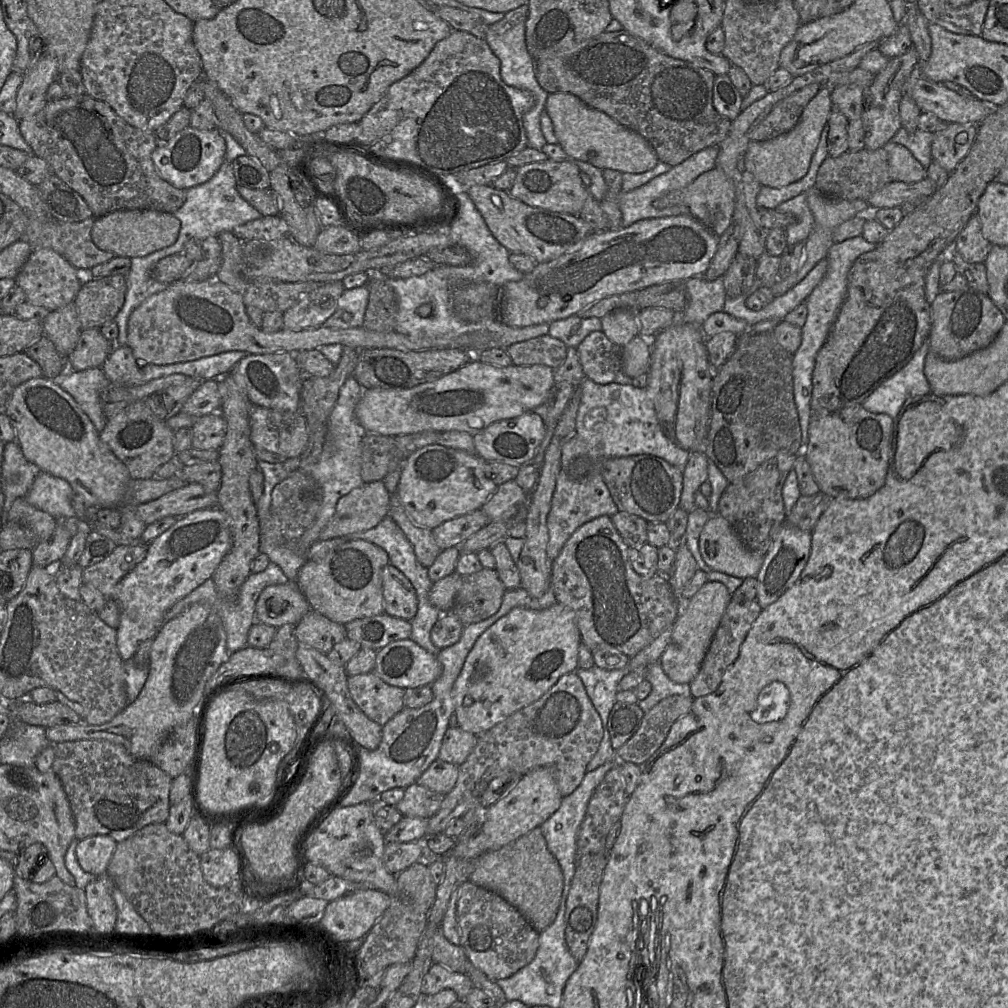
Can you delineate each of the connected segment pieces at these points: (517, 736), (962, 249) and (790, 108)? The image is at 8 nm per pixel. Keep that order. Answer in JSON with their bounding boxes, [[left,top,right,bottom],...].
[[427,672,603,836],[953,214,991,263],[750,84,822,141]]

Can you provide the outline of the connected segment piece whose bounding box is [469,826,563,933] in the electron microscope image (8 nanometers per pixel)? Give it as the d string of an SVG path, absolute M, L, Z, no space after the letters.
M540 826L498 850L481 854L469 881L505 899L538 933L555 920L563 890L563 874L558 860L547 848Z

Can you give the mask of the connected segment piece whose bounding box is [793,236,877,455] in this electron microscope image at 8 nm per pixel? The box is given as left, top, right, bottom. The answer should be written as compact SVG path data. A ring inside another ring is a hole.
M856 236L843 242L834 243L828 250L826 256L828 267L823 279L804 301L807 306L807 318L805 324L801 327L801 344L793 353L793 392L801 429L801 444L799 452L802 455L808 444L808 429L812 417L812 373L817 353L825 343L841 305L846 298L849 270L860 255L872 251L875 249L876 245L877 244L875 243L866 241L862 236Z

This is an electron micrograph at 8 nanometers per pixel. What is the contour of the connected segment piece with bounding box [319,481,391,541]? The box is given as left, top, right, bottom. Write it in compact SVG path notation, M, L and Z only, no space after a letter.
M382 481L368 482L341 497L336 512L319 534L320 541L376 527L390 509L390 493Z

